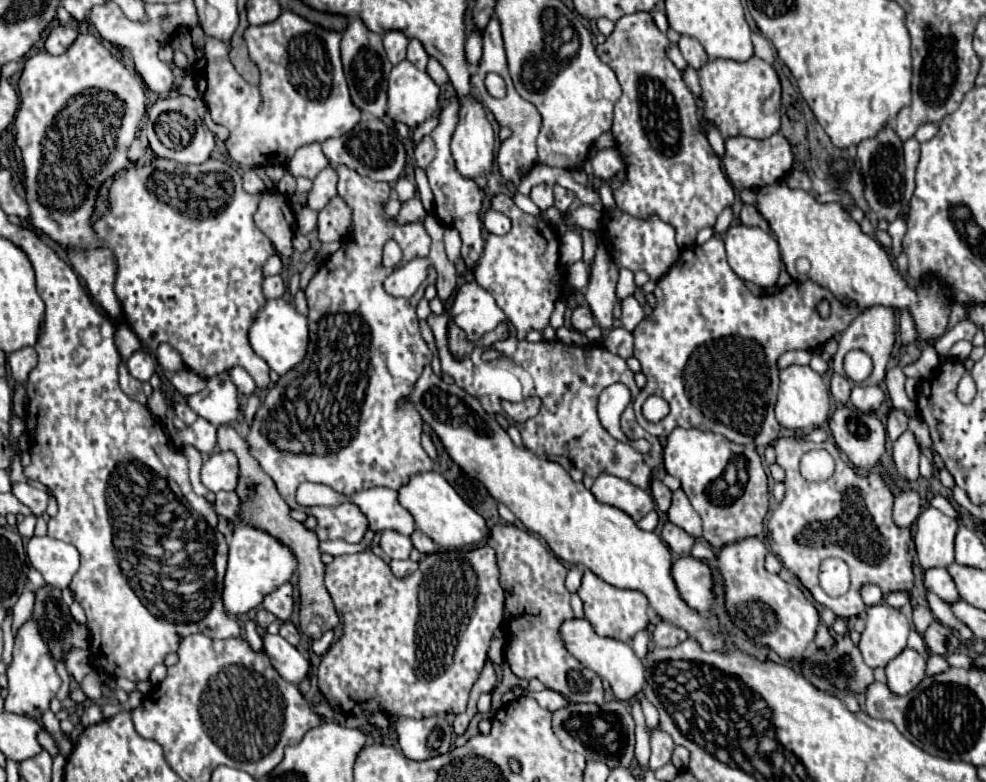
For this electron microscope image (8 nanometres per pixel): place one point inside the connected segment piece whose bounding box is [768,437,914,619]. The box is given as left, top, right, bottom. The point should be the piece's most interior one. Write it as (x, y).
(849, 517)

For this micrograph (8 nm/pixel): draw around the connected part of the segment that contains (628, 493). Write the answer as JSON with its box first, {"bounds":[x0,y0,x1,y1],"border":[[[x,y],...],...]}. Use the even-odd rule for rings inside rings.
{"bounds":[592,473,656,521],"border":[[[602,473],[594,485],[592,485],[592,495],[606,505],[618,507],[620,511],[628,513],[634,521],[640,521],[646,513],[650,513],[656,505],[654,499],[648,491],[634,487],[630,481],[624,481],[620,477]]]}

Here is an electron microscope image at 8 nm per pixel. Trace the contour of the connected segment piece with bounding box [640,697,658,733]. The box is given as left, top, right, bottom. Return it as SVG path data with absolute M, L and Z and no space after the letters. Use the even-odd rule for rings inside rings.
M640 697L640 705L642 705L642 711L644 711L646 729L648 729L648 733L652 733L658 727L658 711L654 709L654 705L648 703L646 697Z

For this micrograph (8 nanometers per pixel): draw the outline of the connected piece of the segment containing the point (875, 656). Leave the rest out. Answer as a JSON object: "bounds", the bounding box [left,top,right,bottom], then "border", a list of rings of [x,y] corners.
{"bounds":[860,603,910,667],"border":[[[880,603],[868,607],[866,629],[860,637],[860,653],[870,667],[886,667],[904,647],[910,633],[910,623],[902,611]]]}

